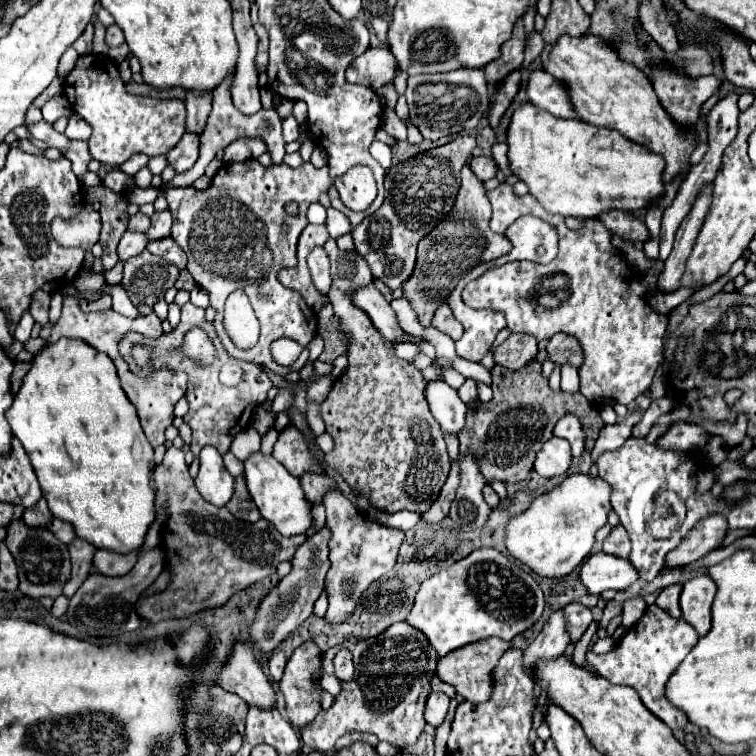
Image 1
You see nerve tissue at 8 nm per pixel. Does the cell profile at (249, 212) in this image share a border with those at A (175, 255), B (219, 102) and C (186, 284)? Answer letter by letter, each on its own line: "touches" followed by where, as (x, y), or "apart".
A: touches (181, 249)
B: touches (176, 186)
C: touches (191, 276)

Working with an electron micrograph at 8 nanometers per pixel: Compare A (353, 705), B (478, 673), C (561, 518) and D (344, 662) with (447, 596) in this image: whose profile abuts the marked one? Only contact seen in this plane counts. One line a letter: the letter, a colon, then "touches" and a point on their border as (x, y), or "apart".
A: touches (425, 637)
B: touches (475, 642)
C: touches (519, 563)
D: apart

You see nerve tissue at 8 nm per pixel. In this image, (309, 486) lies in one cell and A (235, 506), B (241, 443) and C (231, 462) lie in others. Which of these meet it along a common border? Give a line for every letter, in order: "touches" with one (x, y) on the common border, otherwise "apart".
A: apart
B: apart
C: apart

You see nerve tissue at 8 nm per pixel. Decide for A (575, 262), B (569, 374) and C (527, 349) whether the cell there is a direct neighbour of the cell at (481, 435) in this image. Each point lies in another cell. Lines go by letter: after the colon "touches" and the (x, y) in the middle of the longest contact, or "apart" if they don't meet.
A: touches (587, 399)
B: touches (569, 392)
C: touches (516, 369)

